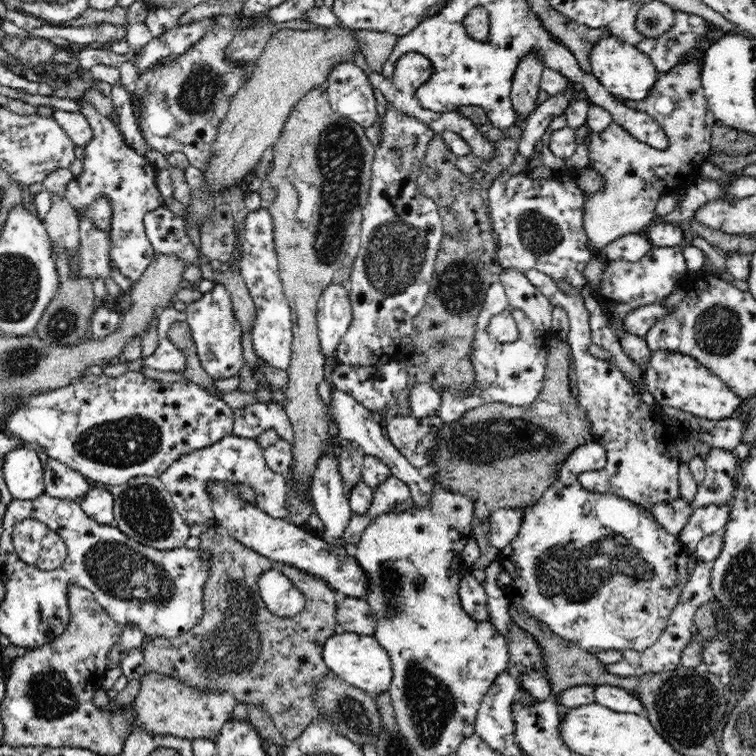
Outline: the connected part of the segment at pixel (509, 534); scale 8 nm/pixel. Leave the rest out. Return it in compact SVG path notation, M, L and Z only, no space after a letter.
M498 509L491 514L489 543L502 550L512 543L520 531L520 522L524 509Z

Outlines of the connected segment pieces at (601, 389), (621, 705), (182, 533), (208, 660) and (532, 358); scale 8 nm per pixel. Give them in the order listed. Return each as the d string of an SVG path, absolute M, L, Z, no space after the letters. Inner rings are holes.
M535 269L527 271L525 276L534 287L538 288L548 298L548 301L554 307L566 309L567 318L569 319L569 332L567 333L566 341L571 348L572 364L574 364L578 392L580 393L578 396L579 404L587 411L588 418L592 423L594 442L601 444L607 454L605 465L590 470L585 474L579 474L580 484L586 490L618 495L648 510L651 510L651 506L657 502L674 501L675 498L680 498L678 468L680 468L681 461L677 446L674 443L677 437L674 434L675 427L673 424L664 416L657 415L652 408L643 403L638 391L633 388L628 378L614 362L603 362L603 360L594 357L588 352L588 346L592 344L590 316L582 296L580 294L564 294L550 277L546 277L546 274Z
M595 685L595 703L616 712L626 712L645 716L646 709L640 699L620 686Z
M136 477L116 486L108 487L114 504L114 525L131 540L157 548L172 550L183 546L190 537L190 527L177 512L171 494L164 488L159 477Z
M212 522L205 529L200 534L198 549L209 556L211 565L203 588L203 617L193 629L179 637L146 639L142 648L145 672L160 673L160 676L184 681L184 684L198 689L200 693L232 693L236 704L255 704L262 707L286 741L299 738L312 722L312 714L316 712L316 680L329 670L323 659L324 643L339 631L335 617L336 590L314 575L262 556L253 548L232 538L222 525ZM266 569L280 570L304 593L306 602L302 612L286 618L272 614L266 608L257 585L260 575Z
M495 281L489 288L486 294L483 309L480 312L479 318L476 322L475 342L471 350L471 362L475 365L475 383L474 388L471 387L471 396L482 398L484 402L503 403L514 407L524 407L525 405L533 404L539 398L543 391L543 384L546 375L546 363L549 353L549 340L552 339L550 333L538 331L534 324L527 318L527 315L522 309L511 309L512 317L518 326L519 338L516 342L498 342L488 333L488 326L490 320L496 314L501 314L504 310L508 310L510 302L505 294L504 286Z

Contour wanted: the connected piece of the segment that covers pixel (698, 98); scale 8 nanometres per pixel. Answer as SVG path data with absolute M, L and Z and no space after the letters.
M684 62L668 73L658 73L655 85L646 98L643 98L642 101L624 101L626 106L644 111L660 123L670 141L666 150L654 149L652 146L636 140L614 121L608 128L595 133L590 138L588 142L589 168L600 173L600 178L604 179L604 190L588 194L583 202L584 228L589 242L595 248L602 251L606 244L614 242L624 234L644 232L648 226L654 223L654 208L656 208L658 200L674 189L687 188L700 176L701 166L711 152L711 136L716 118L708 108L708 101L701 83L701 66L698 63Z

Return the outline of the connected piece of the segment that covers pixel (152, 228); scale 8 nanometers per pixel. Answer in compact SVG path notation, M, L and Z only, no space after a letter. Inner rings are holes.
M168 205L144 215L143 223L155 255L179 255L188 267L200 264L196 246L186 233L183 218L176 216Z

